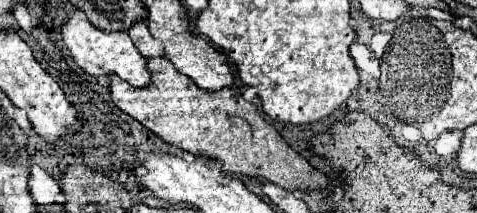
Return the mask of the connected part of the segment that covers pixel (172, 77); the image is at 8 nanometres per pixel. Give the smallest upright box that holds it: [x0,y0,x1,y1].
[111,58,327,190]

